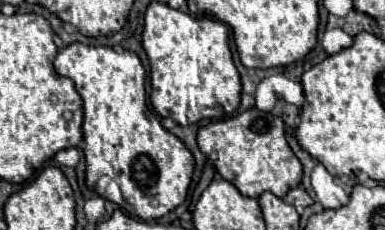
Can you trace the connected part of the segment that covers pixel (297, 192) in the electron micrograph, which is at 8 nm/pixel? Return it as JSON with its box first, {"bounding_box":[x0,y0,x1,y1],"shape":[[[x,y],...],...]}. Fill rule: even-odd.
{"bounding_box":[284,187,312,209],"shape":[[[296,187],[296,189],[288,191],[288,195],[284,197],[284,201],[290,203],[290,205],[294,205],[296,209],[304,209],[304,207],[312,205],[312,197],[304,191],[304,187]]]}

